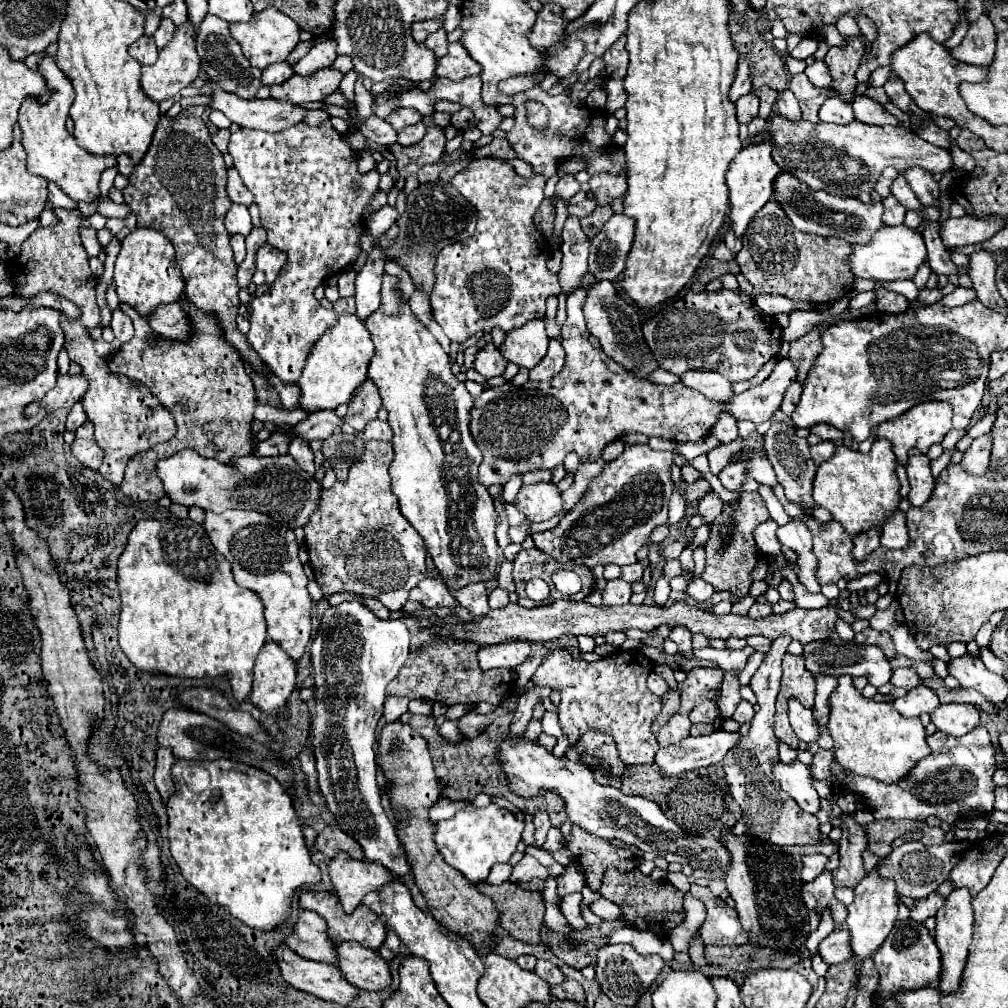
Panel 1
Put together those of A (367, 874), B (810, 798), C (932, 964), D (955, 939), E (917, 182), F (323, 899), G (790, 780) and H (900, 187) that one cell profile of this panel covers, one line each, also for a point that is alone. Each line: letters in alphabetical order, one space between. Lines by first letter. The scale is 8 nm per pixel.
A
B G
C
D
E
F
H

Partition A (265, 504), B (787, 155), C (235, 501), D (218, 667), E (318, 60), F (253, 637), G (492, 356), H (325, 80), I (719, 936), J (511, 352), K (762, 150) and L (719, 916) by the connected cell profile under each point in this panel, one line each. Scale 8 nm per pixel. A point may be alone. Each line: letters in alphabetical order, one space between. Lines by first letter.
A C
B
D F
E
G
H
I L
J
K

